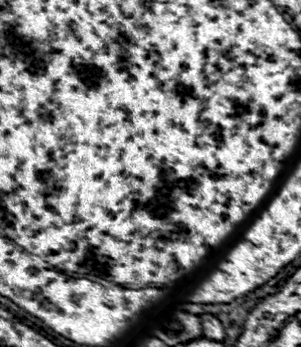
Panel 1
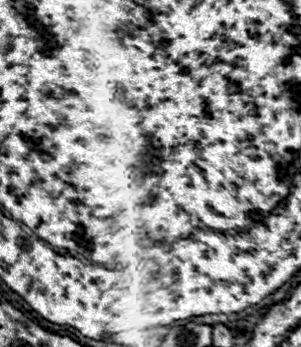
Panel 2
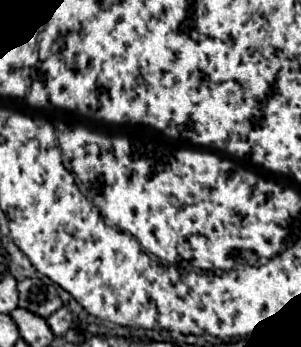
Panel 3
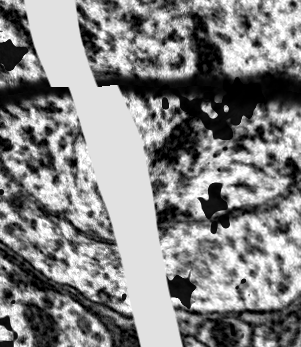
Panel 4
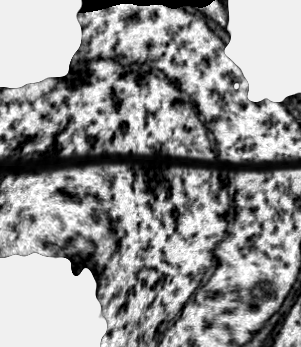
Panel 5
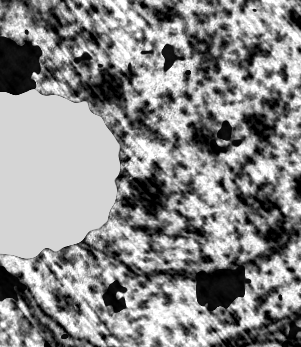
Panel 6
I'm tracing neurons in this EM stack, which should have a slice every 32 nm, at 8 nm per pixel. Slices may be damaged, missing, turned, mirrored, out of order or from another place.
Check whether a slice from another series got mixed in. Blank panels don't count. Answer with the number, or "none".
none

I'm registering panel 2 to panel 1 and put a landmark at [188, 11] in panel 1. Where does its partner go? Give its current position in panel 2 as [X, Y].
[194, 2]

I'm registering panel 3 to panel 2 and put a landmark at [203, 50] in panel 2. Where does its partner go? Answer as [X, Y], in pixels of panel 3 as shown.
[270, 157]

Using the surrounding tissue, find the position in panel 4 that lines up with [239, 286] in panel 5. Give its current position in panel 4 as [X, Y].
[27, 221]

